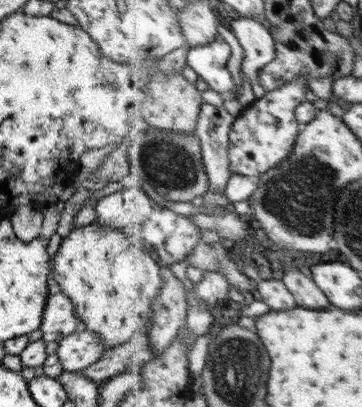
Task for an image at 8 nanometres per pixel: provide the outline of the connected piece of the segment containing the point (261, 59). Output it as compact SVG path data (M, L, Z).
M243 16L229 25L246 49L247 57L243 64L243 72L249 78L254 94L257 94L259 99L264 98L268 90L264 88L260 75L263 68L274 63L278 56L276 37L268 26L260 24L260 20L256 18Z

